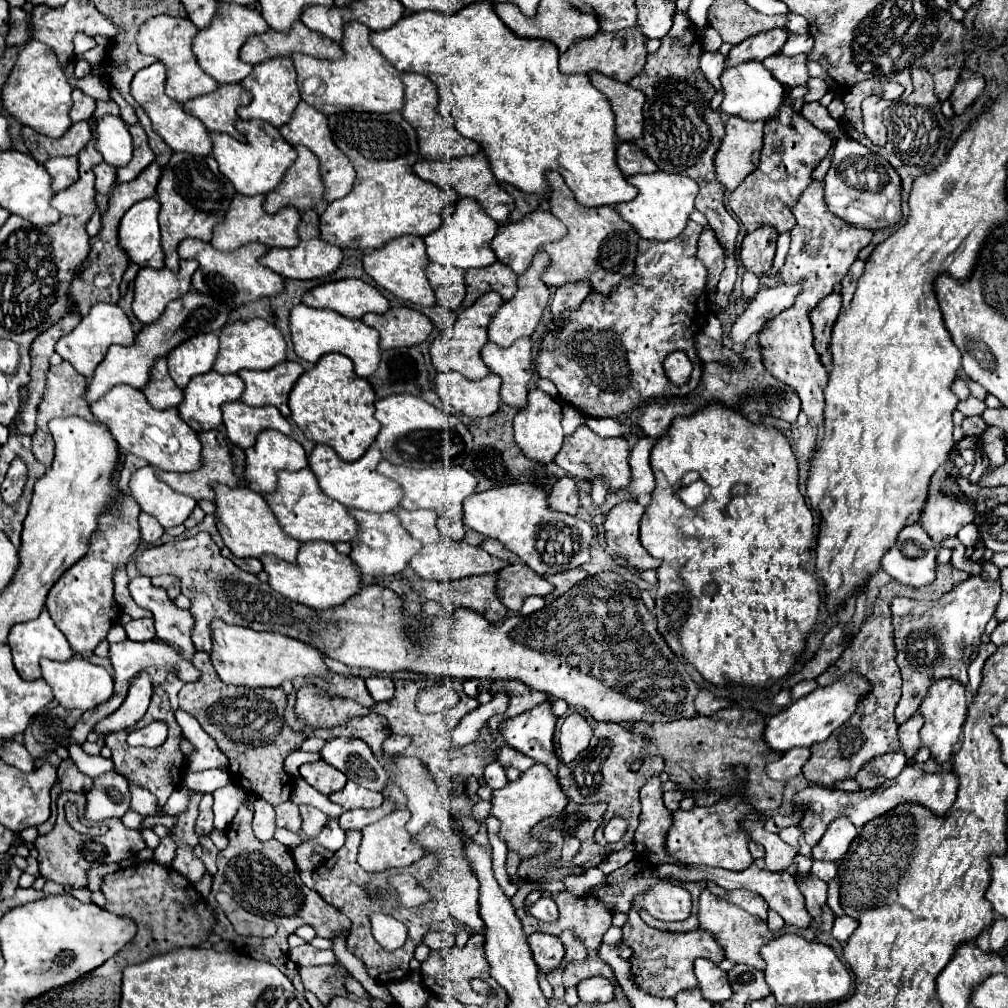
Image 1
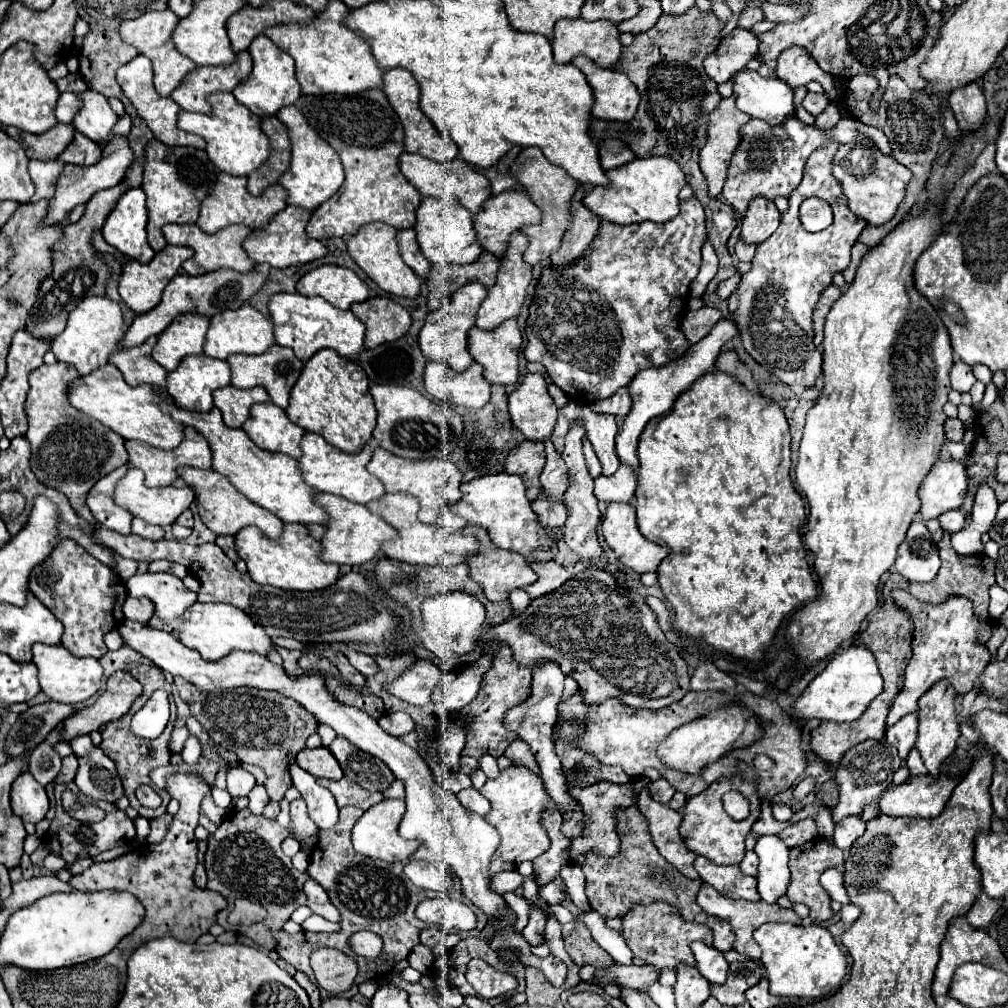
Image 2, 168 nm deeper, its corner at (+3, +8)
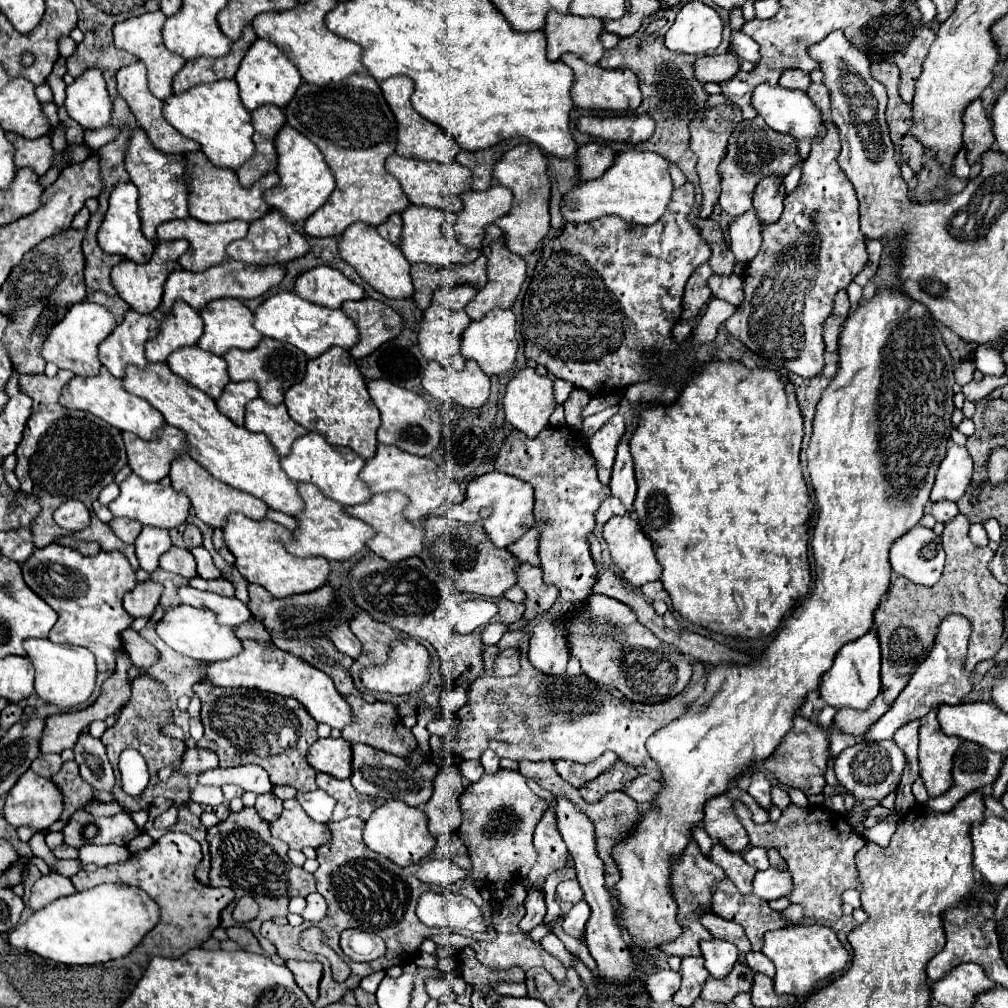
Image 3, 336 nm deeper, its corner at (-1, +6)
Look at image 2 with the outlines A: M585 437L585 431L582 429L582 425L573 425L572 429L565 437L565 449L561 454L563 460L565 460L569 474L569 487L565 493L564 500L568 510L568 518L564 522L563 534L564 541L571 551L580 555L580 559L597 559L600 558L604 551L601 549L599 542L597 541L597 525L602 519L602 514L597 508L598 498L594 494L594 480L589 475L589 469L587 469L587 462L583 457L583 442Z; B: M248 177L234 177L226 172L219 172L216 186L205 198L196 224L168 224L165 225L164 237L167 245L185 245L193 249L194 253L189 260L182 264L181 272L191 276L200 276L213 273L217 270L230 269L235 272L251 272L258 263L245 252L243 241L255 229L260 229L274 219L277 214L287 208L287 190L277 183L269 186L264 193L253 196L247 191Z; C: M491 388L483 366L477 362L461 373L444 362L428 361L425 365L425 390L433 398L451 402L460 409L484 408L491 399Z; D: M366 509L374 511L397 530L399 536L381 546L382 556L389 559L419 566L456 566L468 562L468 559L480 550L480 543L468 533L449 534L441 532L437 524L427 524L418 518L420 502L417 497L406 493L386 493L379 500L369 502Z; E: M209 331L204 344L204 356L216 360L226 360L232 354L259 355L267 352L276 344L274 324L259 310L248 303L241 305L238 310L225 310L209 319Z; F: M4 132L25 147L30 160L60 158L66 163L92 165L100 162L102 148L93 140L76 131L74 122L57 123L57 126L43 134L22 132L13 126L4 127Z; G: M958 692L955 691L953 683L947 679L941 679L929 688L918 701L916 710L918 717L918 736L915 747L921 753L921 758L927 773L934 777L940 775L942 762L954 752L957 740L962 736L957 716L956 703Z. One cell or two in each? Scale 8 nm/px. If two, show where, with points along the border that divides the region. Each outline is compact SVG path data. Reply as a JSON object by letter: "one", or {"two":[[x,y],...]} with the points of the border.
{"A":"one","B":{"two":[[195,224],[207,233],[214,233],[231,224],[244,224],[252,230]]},"C":"one","D":"one","E":"one","F":{"two":[[76,131],[67,147],[57,156]]},"G":"one"}

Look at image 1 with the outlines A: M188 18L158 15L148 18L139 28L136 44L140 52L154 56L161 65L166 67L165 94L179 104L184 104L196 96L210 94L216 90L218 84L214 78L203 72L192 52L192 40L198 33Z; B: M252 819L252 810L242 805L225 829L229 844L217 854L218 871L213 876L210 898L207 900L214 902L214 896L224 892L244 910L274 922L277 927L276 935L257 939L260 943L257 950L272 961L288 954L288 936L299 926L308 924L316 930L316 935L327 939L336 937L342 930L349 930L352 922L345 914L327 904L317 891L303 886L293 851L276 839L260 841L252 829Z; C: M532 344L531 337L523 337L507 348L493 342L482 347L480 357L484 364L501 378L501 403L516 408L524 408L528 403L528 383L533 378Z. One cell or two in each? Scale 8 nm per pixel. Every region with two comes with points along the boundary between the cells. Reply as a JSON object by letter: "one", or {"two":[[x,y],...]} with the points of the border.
{"A":"one","B":"one","C":"one"}

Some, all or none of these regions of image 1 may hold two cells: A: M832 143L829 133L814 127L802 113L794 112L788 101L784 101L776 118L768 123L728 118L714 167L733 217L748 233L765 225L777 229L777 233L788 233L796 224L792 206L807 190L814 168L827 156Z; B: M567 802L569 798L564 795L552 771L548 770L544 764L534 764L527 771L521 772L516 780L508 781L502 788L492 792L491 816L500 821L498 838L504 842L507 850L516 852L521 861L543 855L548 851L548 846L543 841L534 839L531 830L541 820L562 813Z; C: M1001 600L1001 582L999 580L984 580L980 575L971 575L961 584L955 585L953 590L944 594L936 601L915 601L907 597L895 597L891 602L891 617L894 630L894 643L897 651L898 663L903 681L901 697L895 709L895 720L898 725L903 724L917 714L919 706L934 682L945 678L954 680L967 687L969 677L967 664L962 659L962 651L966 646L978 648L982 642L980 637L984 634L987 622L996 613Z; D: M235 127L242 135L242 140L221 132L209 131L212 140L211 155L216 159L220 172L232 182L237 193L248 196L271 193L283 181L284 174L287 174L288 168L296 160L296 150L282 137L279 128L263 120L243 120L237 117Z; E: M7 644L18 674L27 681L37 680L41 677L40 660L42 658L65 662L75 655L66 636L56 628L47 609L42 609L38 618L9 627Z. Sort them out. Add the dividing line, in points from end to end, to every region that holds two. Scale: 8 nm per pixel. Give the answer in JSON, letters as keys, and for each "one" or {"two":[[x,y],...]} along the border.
{"A":{"two":[[765,123],[762,128],[762,144],[757,166],[727,195]]},"B":"one","C":"one","D":"one","E":"one"}

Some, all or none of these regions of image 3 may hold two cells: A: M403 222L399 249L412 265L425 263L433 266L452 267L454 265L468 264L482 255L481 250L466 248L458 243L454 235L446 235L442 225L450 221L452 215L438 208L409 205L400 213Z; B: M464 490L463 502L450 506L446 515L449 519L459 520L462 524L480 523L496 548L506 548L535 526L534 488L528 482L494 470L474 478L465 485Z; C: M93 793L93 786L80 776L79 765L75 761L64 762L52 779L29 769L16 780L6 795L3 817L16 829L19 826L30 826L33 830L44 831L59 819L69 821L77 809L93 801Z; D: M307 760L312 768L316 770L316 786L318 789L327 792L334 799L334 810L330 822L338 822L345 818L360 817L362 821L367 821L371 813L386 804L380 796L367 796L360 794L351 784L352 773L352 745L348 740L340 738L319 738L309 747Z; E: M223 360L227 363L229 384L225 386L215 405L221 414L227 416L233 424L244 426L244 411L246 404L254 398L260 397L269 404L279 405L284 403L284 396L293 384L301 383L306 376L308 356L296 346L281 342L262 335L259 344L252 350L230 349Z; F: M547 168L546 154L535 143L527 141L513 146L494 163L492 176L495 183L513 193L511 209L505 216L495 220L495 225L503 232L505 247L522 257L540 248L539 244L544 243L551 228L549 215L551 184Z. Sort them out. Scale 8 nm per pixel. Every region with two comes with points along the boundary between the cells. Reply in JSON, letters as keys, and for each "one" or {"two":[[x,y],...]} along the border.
{"A":"one","B":"one","C":{"two":[[52,779],[63,796],[61,818]]},"D":{"two":[[316,771],[330,773],[339,778],[349,778]]},"E":{"two":[[230,381],[251,379],[257,385],[259,396]]},"F":"one"}

